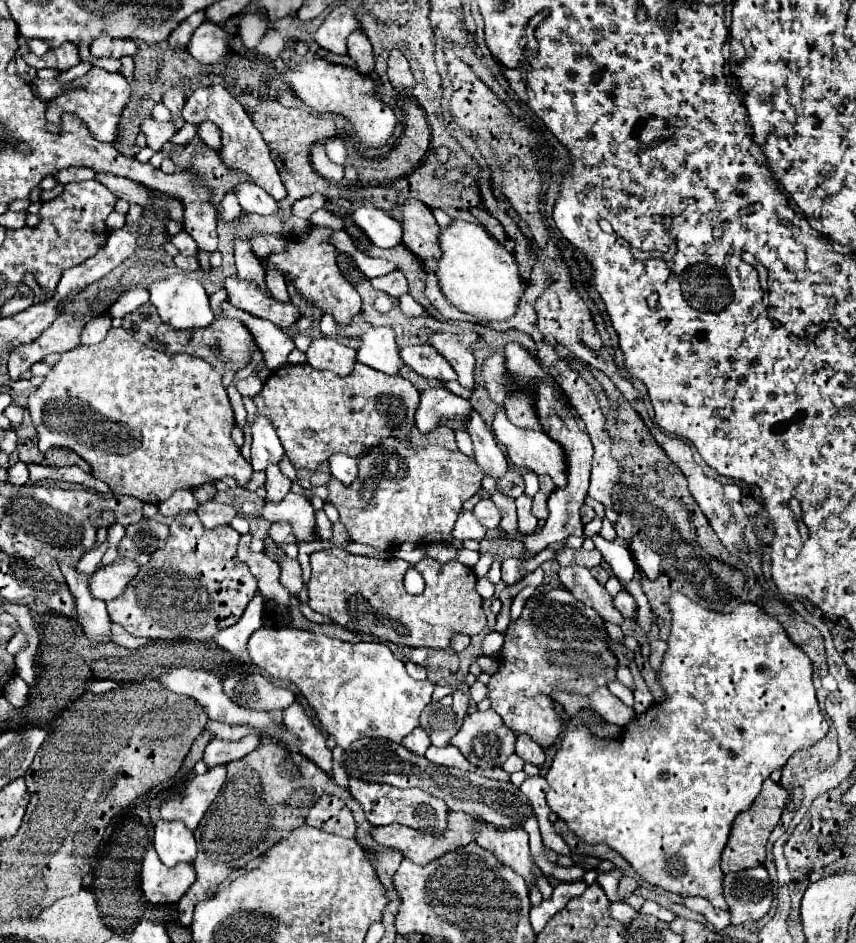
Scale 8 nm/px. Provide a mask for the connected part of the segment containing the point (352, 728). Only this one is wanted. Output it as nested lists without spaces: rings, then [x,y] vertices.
[[[260,628],[250,636],[248,652],[252,662],[264,668],[272,678],[290,680],[300,688],[310,706],[316,710],[320,726],[328,734],[334,734],[336,742],[342,748],[348,748],[354,740],[360,740],[364,736],[400,742],[418,726],[420,712],[430,704],[430,696],[438,686],[436,682],[430,680],[420,682],[410,678],[404,668],[404,662],[398,660],[384,642],[350,644],[320,632],[306,632],[298,628]]]

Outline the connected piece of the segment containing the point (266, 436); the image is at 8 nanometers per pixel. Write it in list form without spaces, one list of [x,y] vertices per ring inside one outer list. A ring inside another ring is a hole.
[[[256,414],[250,424],[250,432],[252,432],[252,468],[254,470],[266,470],[266,466],[282,460],[284,448],[280,444],[280,438],[274,426],[270,426],[268,418],[262,418],[260,414]]]

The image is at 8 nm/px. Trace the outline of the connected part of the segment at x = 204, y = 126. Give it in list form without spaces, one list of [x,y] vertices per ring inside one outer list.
[[[202,122],[202,124],[198,124],[198,136],[200,136],[210,148],[220,150],[220,144],[222,144],[222,140],[220,140],[220,130],[218,130],[218,126],[214,126],[212,122]]]

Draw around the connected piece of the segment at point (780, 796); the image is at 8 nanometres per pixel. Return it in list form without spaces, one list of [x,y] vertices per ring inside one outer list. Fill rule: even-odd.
[[[770,778],[762,784],[762,790],[760,790],[758,798],[754,800],[754,804],[750,806],[750,810],[738,814],[738,818],[732,824],[728,844],[722,852],[722,864],[720,866],[724,872],[738,872],[744,868],[754,868],[754,866],[760,866],[764,862],[768,836],[774,830],[774,826],[778,824],[780,814],[786,806],[786,800],[788,800],[788,792],[780,784],[772,782]]]

